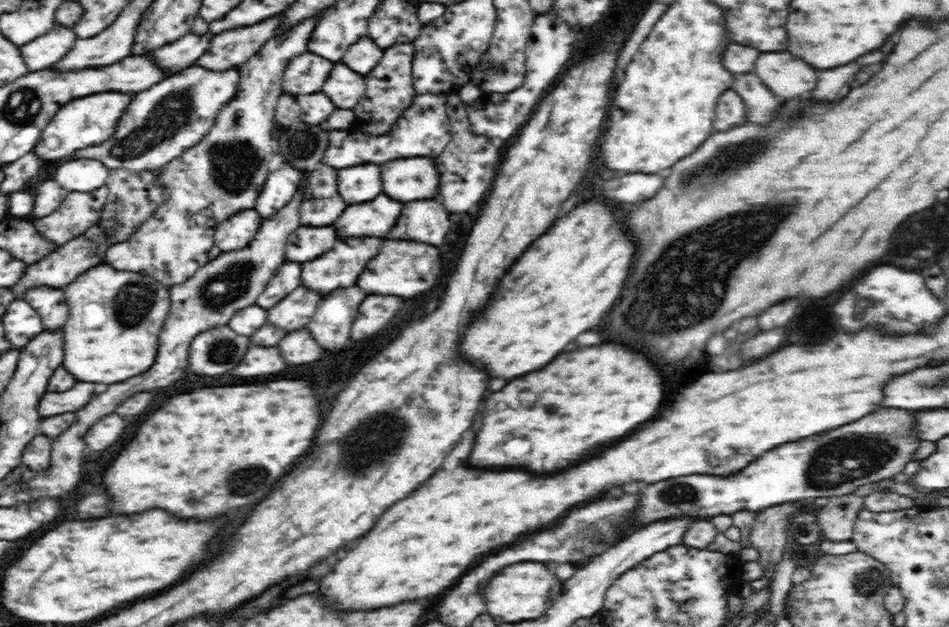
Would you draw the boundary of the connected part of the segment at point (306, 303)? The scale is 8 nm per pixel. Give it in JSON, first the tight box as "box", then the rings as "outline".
{"box":[267,286,322,331],"outline":[[[300,286],[278,301],[278,304],[267,310],[267,322],[290,331],[307,326],[322,298],[322,295],[318,296],[310,290],[311,288]]]}

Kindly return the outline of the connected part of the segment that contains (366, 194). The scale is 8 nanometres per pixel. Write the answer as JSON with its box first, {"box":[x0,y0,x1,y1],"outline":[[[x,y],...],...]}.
{"box":[338,164,382,204],"outline":[[[376,164],[339,169],[338,192],[346,204],[370,202],[382,192],[382,176]]]}

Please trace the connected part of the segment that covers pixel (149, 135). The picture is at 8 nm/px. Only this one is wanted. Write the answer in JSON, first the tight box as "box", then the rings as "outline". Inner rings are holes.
{"box":[68,65,238,173],"outline":[[[192,65],[164,80],[154,84],[149,90],[136,93],[124,117],[117,123],[117,130],[108,140],[98,146],[84,148],[74,155],[68,156],[70,160],[90,159],[100,161],[108,170],[129,169],[139,173],[143,170],[160,170],[164,164],[182,155],[188,148],[198,144],[208,134],[217,118],[218,110],[228,103],[236,94],[238,89],[238,69],[226,69],[218,71],[205,69],[198,65]]]}

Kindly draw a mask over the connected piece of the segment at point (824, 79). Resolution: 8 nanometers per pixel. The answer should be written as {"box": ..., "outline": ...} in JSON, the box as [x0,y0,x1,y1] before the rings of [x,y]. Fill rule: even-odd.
{"box":[810,50,886,100],"outline":[[[880,50],[870,52],[866,56],[860,56],[858,60],[834,68],[830,72],[820,72],[820,80],[816,90],[812,90],[810,94],[814,96],[814,100],[840,100],[842,96],[846,96],[846,92],[850,90],[850,82],[854,80],[854,74],[864,66],[864,64],[876,64],[880,60],[884,60],[886,54],[882,54]]]}

